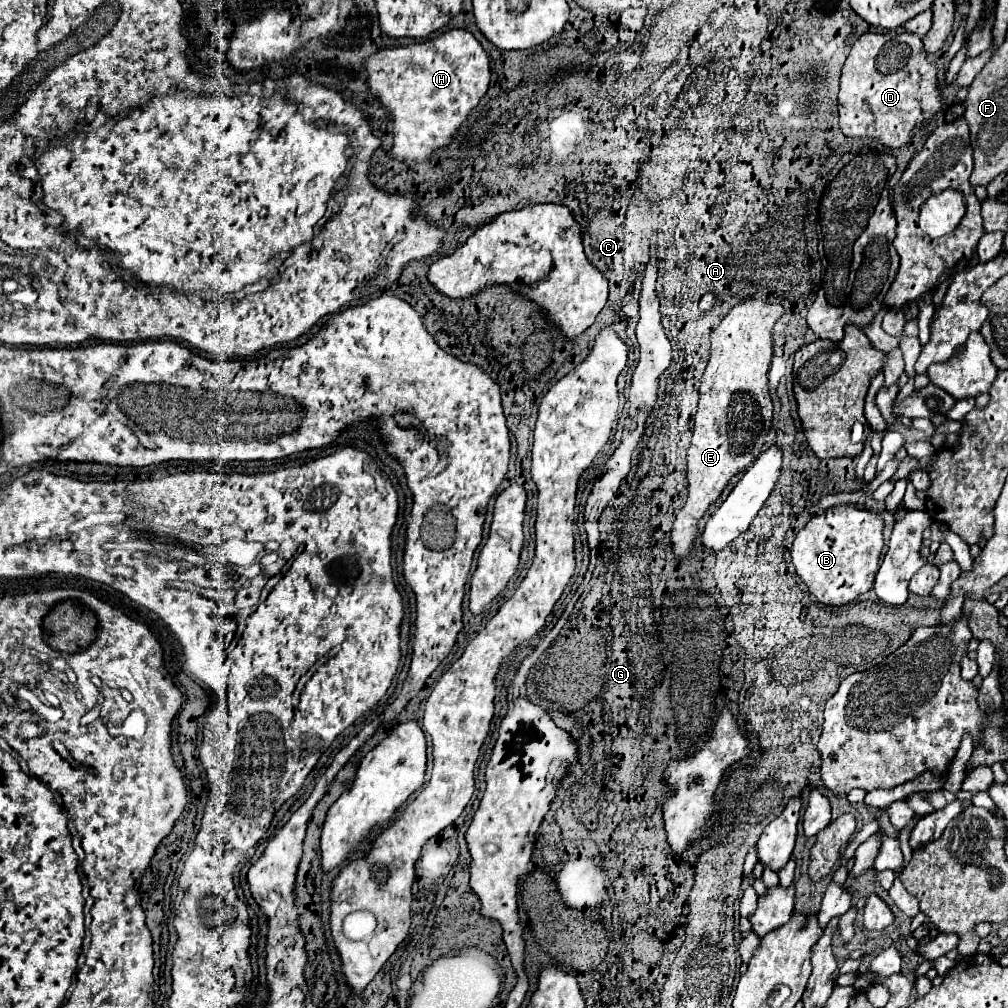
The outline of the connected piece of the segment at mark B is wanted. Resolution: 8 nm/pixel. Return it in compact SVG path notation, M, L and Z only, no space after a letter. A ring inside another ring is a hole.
M856 503L836 505L812 517L796 535L792 545L792 563L796 573L808 585L810 593L824 605L846 605L874 585L880 567L884 537L882 517L878 513L858 507Z

